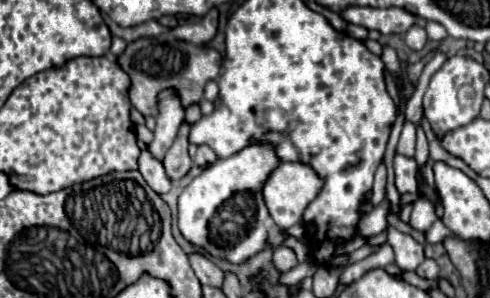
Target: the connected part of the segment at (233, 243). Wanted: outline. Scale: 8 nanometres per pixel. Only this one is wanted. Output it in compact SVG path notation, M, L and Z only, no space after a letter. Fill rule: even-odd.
M252 142L238 154L204 168L178 198L178 228L182 236L192 246L232 264L244 264L262 252L268 246L268 208L262 198L262 186L278 164L270 144Z

